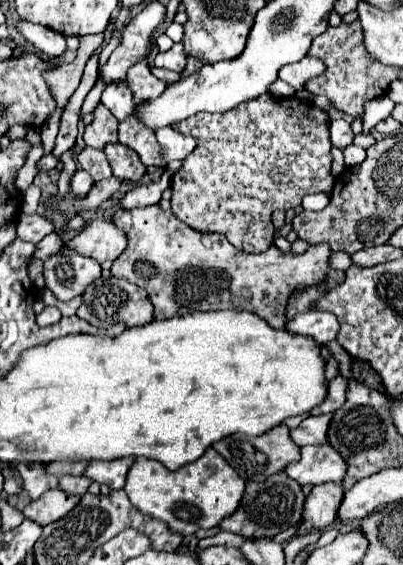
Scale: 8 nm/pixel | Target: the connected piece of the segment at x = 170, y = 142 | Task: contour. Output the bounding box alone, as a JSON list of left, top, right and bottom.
[155,127,197,161]

